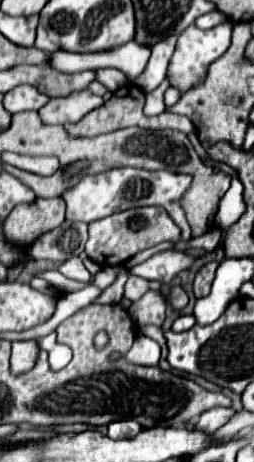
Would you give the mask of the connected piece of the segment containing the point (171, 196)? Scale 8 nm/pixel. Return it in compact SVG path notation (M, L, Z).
M115 168L107 170L103 174L95 176L85 176L81 182L65 192L63 200L67 204L67 218L69 220L81 220L81 222L93 222L105 216L111 216L115 212L123 212L129 208L139 208L139 206L161 206L169 212L173 222L181 228L183 240L191 238L191 228L189 222L185 220L185 210L181 206L181 198L191 186L191 176L187 174L175 174L169 170L147 171L139 168Z

